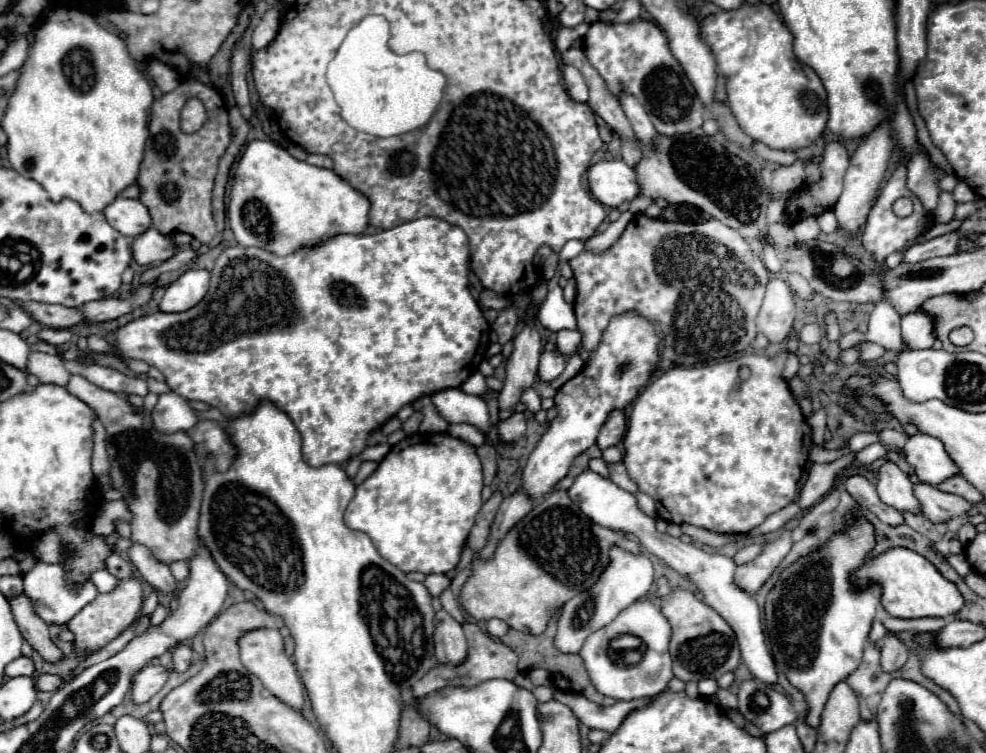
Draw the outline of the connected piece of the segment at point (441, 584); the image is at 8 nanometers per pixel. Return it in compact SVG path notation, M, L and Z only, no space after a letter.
M428 574L424 580L424 586L432 596L440 596L440 592L450 586L450 580L444 574Z

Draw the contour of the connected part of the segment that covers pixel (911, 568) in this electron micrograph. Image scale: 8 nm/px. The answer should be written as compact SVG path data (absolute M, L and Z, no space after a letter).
M900 546L890 548L858 566L850 574L850 582L860 590L870 584L880 586L882 606L894 618L950 618L962 608L962 594L958 594L958 588L952 582L948 582L924 556Z

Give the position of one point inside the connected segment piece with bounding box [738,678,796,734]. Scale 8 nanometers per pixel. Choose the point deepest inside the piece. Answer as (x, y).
(780, 713)

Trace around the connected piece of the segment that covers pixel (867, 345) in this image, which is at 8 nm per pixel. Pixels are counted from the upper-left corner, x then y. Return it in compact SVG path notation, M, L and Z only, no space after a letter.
M862 342L860 344L860 350L862 350L860 360L864 360L864 362L874 362L874 360L878 360L886 352L882 346L872 344L872 342Z

